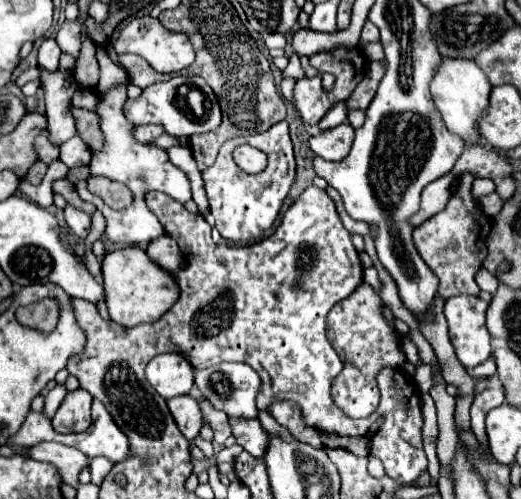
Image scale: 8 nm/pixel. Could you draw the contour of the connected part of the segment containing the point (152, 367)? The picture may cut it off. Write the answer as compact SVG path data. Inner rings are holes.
M158 354L146 366L146 380L166 400L190 394L194 386L192 364L182 354Z

